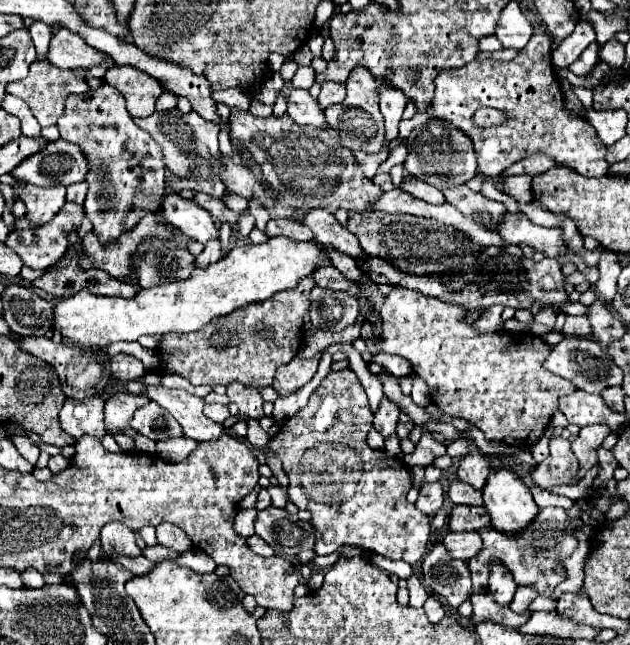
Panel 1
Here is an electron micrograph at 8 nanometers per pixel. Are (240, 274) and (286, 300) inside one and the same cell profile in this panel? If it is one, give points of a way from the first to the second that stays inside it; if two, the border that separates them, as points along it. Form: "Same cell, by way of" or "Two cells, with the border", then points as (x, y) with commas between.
Two cells, with the border (229, 313), (245, 308), (245, 305), (269, 300), (275, 296), (275, 293), (297, 288), (297, 283), (303, 277), (313, 276), (316, 286)

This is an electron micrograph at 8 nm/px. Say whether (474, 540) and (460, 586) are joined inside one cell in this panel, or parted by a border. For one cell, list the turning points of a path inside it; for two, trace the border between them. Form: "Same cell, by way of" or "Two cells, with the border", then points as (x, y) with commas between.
Two cells, with the border (440, 540), (442, 544), (445, 544), (445, 547), (447, 548), (447, 551), (449, 551), (451, 557), (467, 562)

